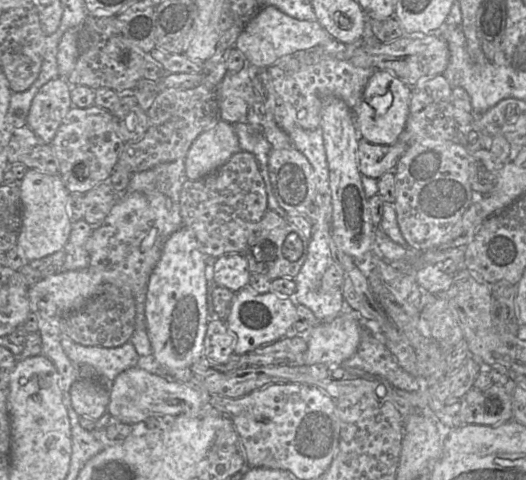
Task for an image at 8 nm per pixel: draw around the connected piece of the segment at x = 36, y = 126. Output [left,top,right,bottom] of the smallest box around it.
[26,77,73,144]

